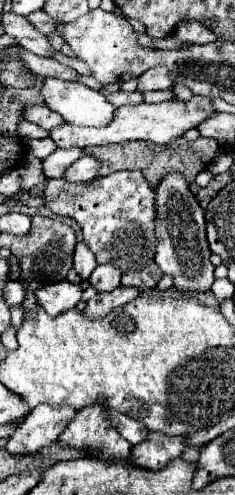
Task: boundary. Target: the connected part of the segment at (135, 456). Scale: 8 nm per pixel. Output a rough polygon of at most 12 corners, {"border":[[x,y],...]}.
{"border":[[155,431],[131,449],[131,463],[165,467],[181,457],[185,435]]}

